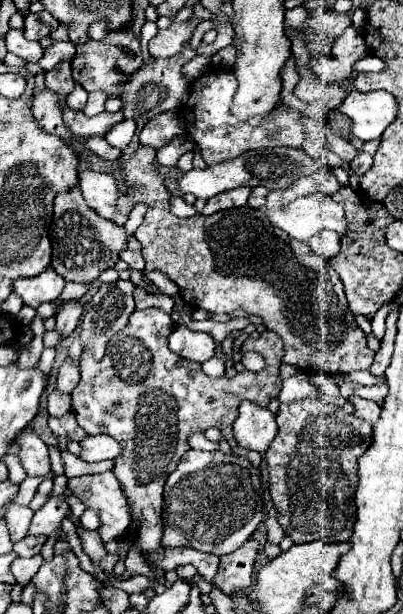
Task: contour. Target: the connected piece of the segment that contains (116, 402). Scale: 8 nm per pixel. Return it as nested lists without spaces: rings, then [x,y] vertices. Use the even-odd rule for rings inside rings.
[[[155,307],[131,313],[131,321],[111,337],[111,345],[107,345],[107,353],[101,361],[91,357],[91,349],[81,353],[81,381],[73,389],[71,399],[77,423],[87,435],[105,433],[121,443],[121,455],[115,459],[113,473],[121,481],[131,503],[133,519],[139,521],[137,547],[151,555],[153,565],[163,571],[193,563],[197,573],[205,577],[205,581],[211,581],[219,557],[189,547],[167,548],[163,553],[163,485],[167,475],[175,471],[179,459],[189,449],[187,437],[191,433],[209,427],[225,431],[237,419],[237,407],[243,399],[269,405],[269,401],[279,395],[283,341],[273,331],[263,331],[259,339],[247,339],[243,343],[246,351],[258,352],[265,357],[267,367],[263,371],[241,371],[235,377],[209,377],[201,371],[199,363],[181,361],[169,351],[167,337],[171,331],[171,317]]]

